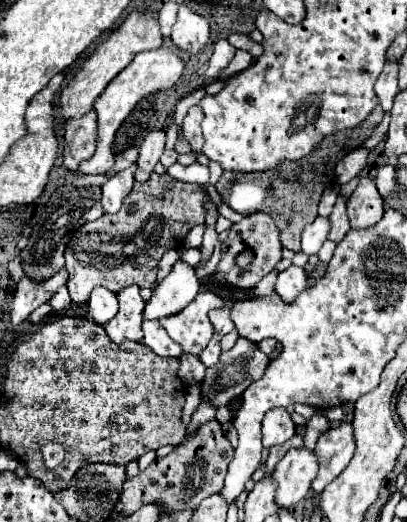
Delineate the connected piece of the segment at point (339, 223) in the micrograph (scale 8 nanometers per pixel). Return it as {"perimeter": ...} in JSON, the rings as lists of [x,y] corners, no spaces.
{"perimeter":[[[338,197],[336,205],[334,205],[334,211],[330,213],[330,233],[328,233],[328,239],[334,241],[334,243],[340,243],[344,239],[344,235],[348,233],[350,229],[350,223],[348,223],[348,215],[346,215],[346,199]]]}

